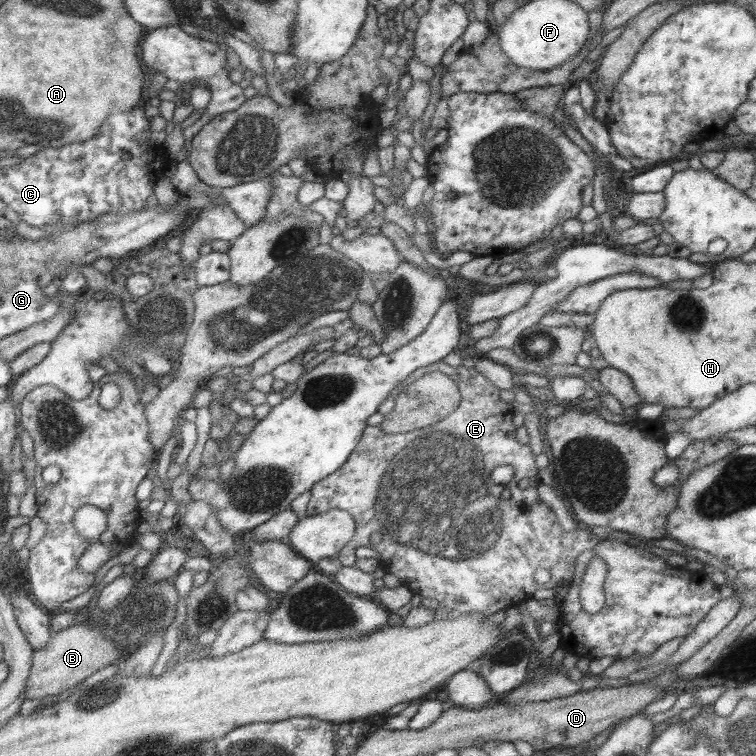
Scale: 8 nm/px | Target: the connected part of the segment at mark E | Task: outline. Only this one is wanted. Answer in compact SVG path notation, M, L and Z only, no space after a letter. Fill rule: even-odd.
M443 361L434 362L429 366L431 371L435 370L446 374L451 380L455 381L460 394L460 403L451 411L445 418L438 420L435 424L417 428L409 432L399 434L385 434L380 425L367 425L362 430L361 438L353 447L353 451L349 454L348 460L345 460L335 472L329 474L326 478L319 480L313 487L310 488L311 497L307 504L307 515L317 515L323 512L328 512L331 509L339 509L347 512L355 522L355 531L349 543L347 543L336 554L335 557L343 567L351 567L356 561L353 551L358 546L369 546L379 553L381 557L379 562L385 572L394 574L401 584L413 594L421 598L427 598L437 601L438 605L443 606L447 610L447 617L453 618L460 614L472 615L479 613L485 616L497 612L497 610L508 607L518 606L522 598L530 598L533 593L539 588L542 590L551 591L562 582L570 582L574 575L574 564L576 558L583 551L591 550L594 546L600 543L597 538L586 527L580 525L575 530L565 532L557 522L555 514L549 506L541 502L537 495L537 487L540 484L538 469L534 464L534 456L527 443L520 444L515 441L515 427L511 425L511 417L514 414L512 405L503 403L498 397L499 388L493 386L482 374L477 372L473 365L469 368L463 365L452 367ZM499 464L511 464L515 468L513 479L505 485L495 485L491 483L491 472L495 466ZM537 568L545 568L550 574L550 579L542 584L536 583L533 579L533 572Z

